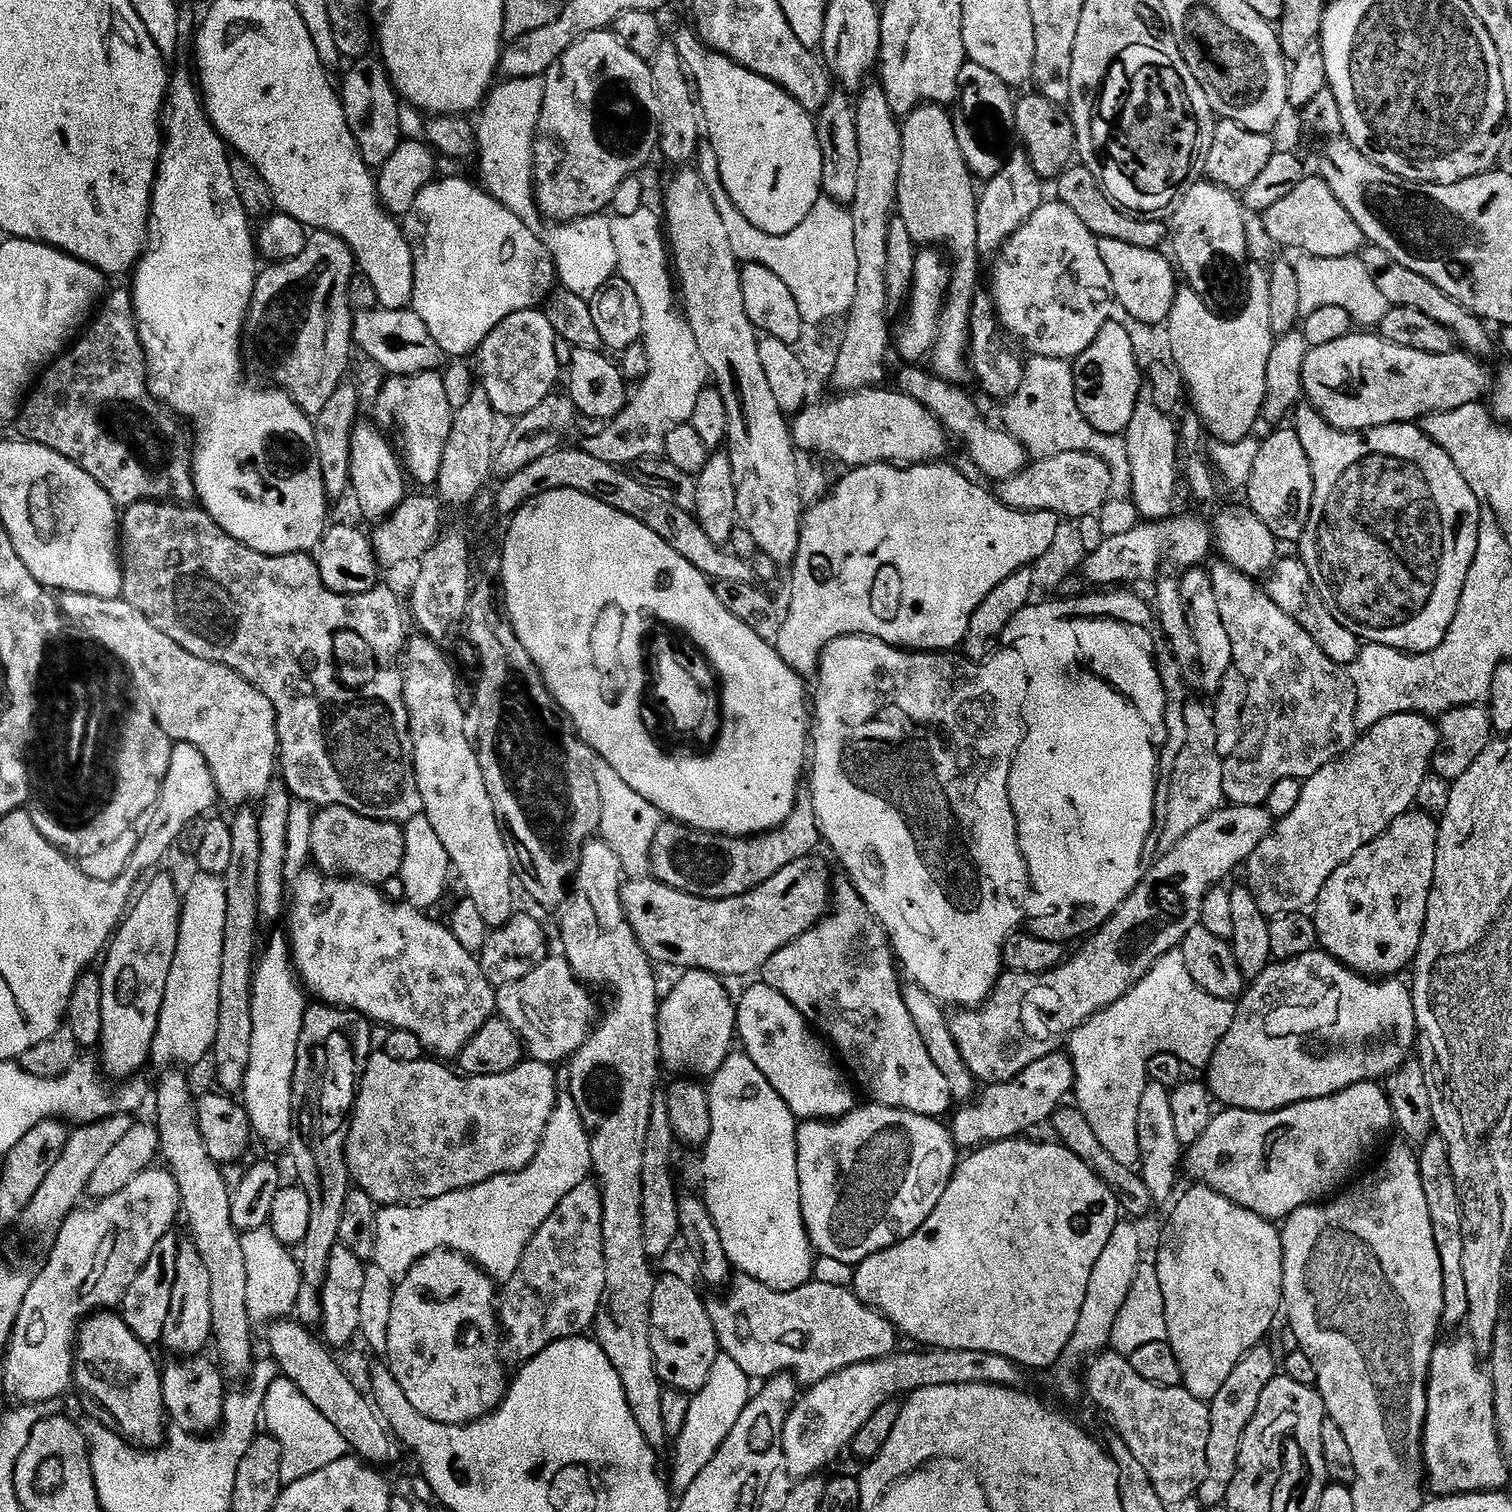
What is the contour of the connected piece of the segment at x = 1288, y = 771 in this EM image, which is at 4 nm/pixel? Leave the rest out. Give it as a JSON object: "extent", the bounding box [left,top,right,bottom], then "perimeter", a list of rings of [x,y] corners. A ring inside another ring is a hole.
{"extent":[1210,559,1358,806],"perimeter":[[[1217,559],[1217,564],[1210,568],[1214,595],[1218,602],[1218,610],[1222,617],[1222,626],[1226,626],[1226,634],[1230,634],[1232,647],[1232,663],[1242,670],[1242,678],[1246,678],[1246,706],[1242,710],[1242,738],[1238,738],[1238,746],[1234,746],[1234,754],[1223,757],[1222,790],[1224,799],[1232,806],[1264,806],[1270,798],[1270,792],[1284,778],[1306,781],[1322,766],[1330,761],[1345,756],[1358,739],[1356,711],[1358,710],[1358,694],[1352,681],[1351,671],[1345,665],[1334,662],[1270,598],[1267,587],[1260,588],[1253,577],[1248,576],[1241,568],[1235,568],[1227,560]]]}

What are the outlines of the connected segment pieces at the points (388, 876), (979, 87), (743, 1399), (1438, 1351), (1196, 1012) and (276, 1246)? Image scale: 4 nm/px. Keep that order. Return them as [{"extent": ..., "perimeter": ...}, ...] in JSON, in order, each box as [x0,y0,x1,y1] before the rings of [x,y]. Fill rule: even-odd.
[{"extent":[310,804,406,886],"perimeter":[[[333,804],[323,805],[313,815],[310,846],[311,863],[319,871],[377,886],[399,877],[406,854],[406,838],[401,825],[366,818],[346,806]]]},{"extent":[952,62,1016,182],"perimeter":[[[965,62],[960,71],[960,78],[962,87],[954,104],[952,117],[958,134],[958,146],[962,150],[962,158],[966,158],[973,177],[980,179],[981,176],[981,181],[987,182],[1004,169],[1004,161],[1009,155],[1008,135],[1011,137],[1016,127],[1016,100],[1014,95],[1012,96],[1013,89],[1009,84],[1002,82],[1002,78],[998,78],[998,74],[990,74],[990,70],[977,64]]]},{"extent":[668,1353,752,1497],"perimeter":[[[720,1353],[716,1356],[706,1386],[692,1396],[692,1401],[696,1403],[694,1408],[696,1422],[686,1424],[682,1434],[675,1441],[677,1455],[672,1466],[672,1476],[670,1472],[668,1480],[673,1497],[684,1496],[686,1490],[693,1485],[694,1479],[698,1478],[698,1474],[713,1461],[752,1397],[750,1386],[752,1386],[751,1377],[747,1376],[729,1355]]]},{"extent":[1424,1334,1510,1496],"perimeter":[[[1467,1334],[1437,1343],[1428,1371],[1428,1409],[1424,1427],[1424,1470],[1426,1484],[1436,1496],[1465,1496],[1467,1492],[1498,1492],[1505,1487],[1510,1466],[1504,1460],[1498,1442],[1494,1418],[1494,1386],[1492,1374],[1482,1365],[1476,1344]]]},{"extent":[1066,951,1236,1165],"perimeter":[[[1180,951],[1168,952],[1134,985],[1118,1002],[1114,1002],[1106,1010],[1094,1014],[1082,1027],[1073,1032],[1066,1041],[1066,1055],[1072,1062],[1072,1073],[1076,1076],[1074,1104],[1081,1114],[1090,1122],[1090,1130],[1094,1130],[1098,1142],[1106,1146],[1106,1154],[1119,1164],[1139,1165],[1138,1150],[1138,1102],[1142,1102],[1142,1090],[1149,1084],[1148,1063],[1154,1054],[1174,1054],[1189,1069],[1207,1069],[1212,1063],[1212,1055],[1216,1053],[1218,1042],[1232,1029],[1236,1004],[1231,1000],[1214,998],[1214,994],[1206,994],[1190,978],[1190,970],[1186,970],[1186,958]]]},{"extent":[241,1226,300,1322],"perimeter":[[[270,1226],[255,1228],[241,1235],[242,1254],[246,1258],[246,1310],[254,1322],[275,1322],[291,1317],[296,1311],[300,1289],[300,1266],[295,1255],[291,1256],[289,1245],[278,1242],[278,1234]]]}]

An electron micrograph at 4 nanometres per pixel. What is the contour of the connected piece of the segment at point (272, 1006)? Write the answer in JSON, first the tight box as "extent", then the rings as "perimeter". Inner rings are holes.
{"extent":[242,935,309,1152],"perimeter":[[[287,935],[272,936],[268,945],[263,945],[255,971],[252,974],[252,1005],[250,1016],[253,1019],[253,1034],[250,1039],[250,1062],[246,1070],[246,1082],[242,1093],[242,1103],[252,1123],[255,1139],[260,1140],[272,1152],[291,1149],[294,1117],[292,1115],[292,1083],[294,1082],[294,1066],[298,1058],[298,1042],[304,1029],[304,1014],[308,1011],[309,1001],[304,1001],[306,989],[296,974],[296,966],[292,963],[292,949]]]}

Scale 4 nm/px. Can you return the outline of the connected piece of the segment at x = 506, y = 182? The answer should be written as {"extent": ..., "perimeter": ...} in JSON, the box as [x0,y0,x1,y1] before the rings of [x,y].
{"extent":[475,76,546,226],"perimeter":[[[544,76],[505,79],[503,83],[497,83],[491,89],[490,95],[479,113],[479,116],[481,115],[480,124],[478,120],[475,125],[478,161],[480,160],[481,178],[479,177],[479,179],[487,191],[491,192],[493,198],[502,202],[502,206],[506,206],[506,210],[510,210],[510,214],[522,218],[522,222],[536,226],[542,220],[540,206],[536,202],[534,185],[536,183],[536,131],[542,114],[542,102],[546,98]]]}

